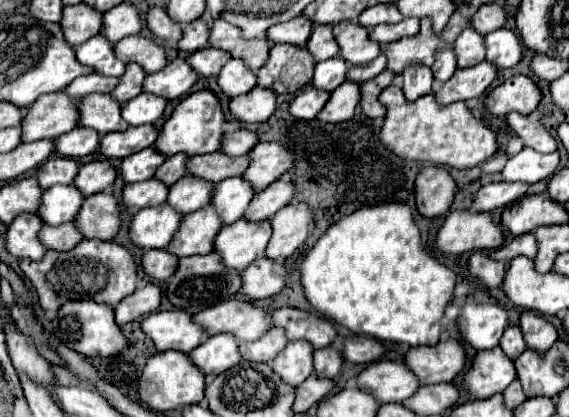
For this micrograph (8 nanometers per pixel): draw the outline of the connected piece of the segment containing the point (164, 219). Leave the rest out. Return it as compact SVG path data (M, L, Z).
M172 205L140 209L130 223L130 239L142 249L164 249L176 235L184 215Z

